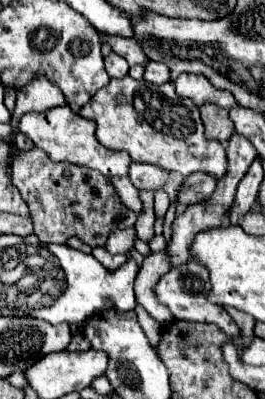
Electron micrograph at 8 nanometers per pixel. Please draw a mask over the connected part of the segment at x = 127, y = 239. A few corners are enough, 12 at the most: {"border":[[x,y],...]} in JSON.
{"border":[[135,228],[113,230],[105,242],[109,254],[129,254]]}

